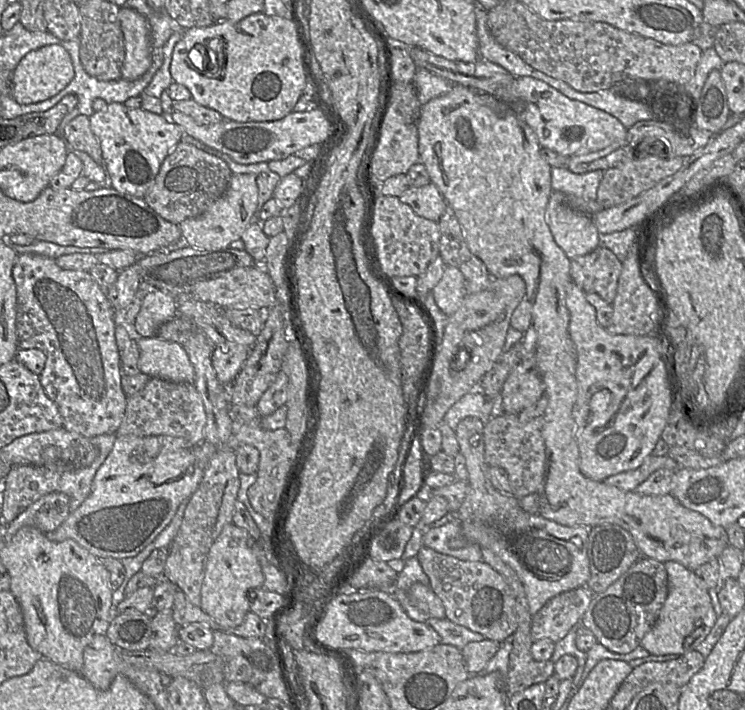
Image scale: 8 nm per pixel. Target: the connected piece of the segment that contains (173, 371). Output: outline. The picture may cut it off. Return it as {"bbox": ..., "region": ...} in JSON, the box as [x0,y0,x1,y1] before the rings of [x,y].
{"bbox":[138,335,194,383],"region":[[[138,335],[140,373],[175,383],[194,383],[194,368],[183,347],[158,337]]]}

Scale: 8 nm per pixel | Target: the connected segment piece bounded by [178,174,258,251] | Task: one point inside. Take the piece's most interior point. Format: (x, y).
(223, 223)

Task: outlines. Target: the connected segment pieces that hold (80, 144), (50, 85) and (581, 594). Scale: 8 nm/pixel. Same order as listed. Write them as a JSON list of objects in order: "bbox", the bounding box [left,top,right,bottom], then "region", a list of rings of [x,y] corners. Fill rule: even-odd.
[{"bbox":[63,115,105,170],"region":[[[78,115],[63,130],[63,139],[69,148],[88,153],[105,170],[102,149],[90,127],[89,116]]]},{"bbox":[10,44,74,104],"region":[[[50,44],[26,54],[10,75],[10,95],[19,104],[49,99],[61,92],[74,78],[69,52],[60,44]]]},{"bbox":[530,585,595,643],"region":[[[585,585],[560,593],[548,600],[539,611],[532,615],[530,634],[533,642],[541,639],[549,639],[556,643],[563,639],[574,626],[580,624],[594,595],[595,593]]]}]

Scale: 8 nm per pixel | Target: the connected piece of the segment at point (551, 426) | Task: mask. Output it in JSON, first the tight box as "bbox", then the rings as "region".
{"bbox":[417,85,729,571],"region":[[[455,85],[450,92],[422,105],[417,124],[419,162],[424,164],[431,183],[438,187],[447,204],[454,210],[469,250],[483,261],[491,277],[506,278],[517,274],[525,282],[524,298],[532,306],[532,329],[536,334],[536,364],[544,384],[544,394],[548,397],[542,427],[548,470],[542,490],[531,494],[537,496],[537,514],[564,526],[616,524],[632,535],[644,557],[663,563],[676,561],[694,571],[707,562],[717,560],[729,546],[726,528],[684,507],[672,494],[627,492],[602,481],[591,480],[580,471],[578,428],[573,419],[578,395],[577,355],[569,334],[570,313],[566,305],[568,284],[571,281],[571,259],[557,245],[546,222],[546,208],[553,191],[552,167],[540,155],[541,146],[534,131],[515,114],[493,110],[486,102],[490,96],[463,85]]]}

